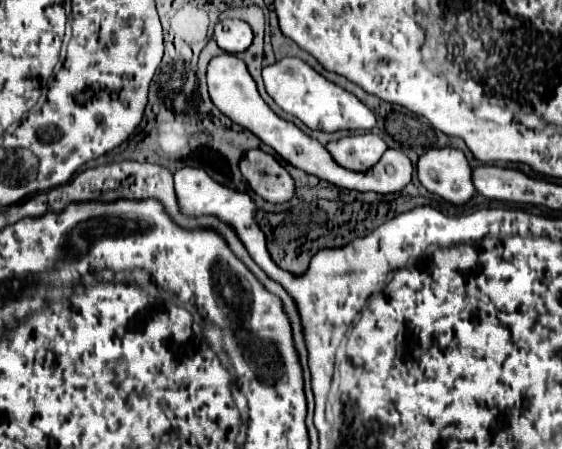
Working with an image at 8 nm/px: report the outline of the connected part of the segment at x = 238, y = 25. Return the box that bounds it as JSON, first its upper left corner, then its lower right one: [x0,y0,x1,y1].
[214,19,252,53]

